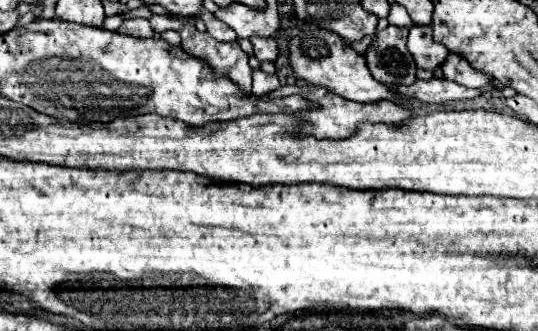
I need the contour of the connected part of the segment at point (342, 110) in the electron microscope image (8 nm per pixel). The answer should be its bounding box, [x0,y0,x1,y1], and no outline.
[270,85,414,139]

